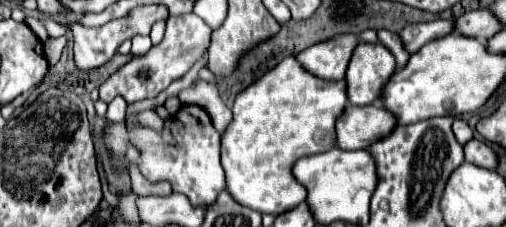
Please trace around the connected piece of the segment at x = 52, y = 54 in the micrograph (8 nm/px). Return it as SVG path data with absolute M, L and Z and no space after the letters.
M48 37L46 43L44 43L44 53L50 66L56 65L58 59L60 59L60 53L64 49L64 43L66 43L66 37Z

